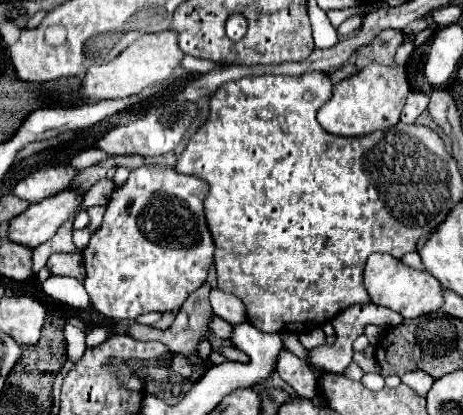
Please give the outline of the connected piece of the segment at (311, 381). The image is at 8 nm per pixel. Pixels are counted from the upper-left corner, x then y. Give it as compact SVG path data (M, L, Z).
M283 349L279 354L279 377L289 383L301 397L313 399L319 393L319 385L315 375L311 373L306 361L298 358L288 350Z

